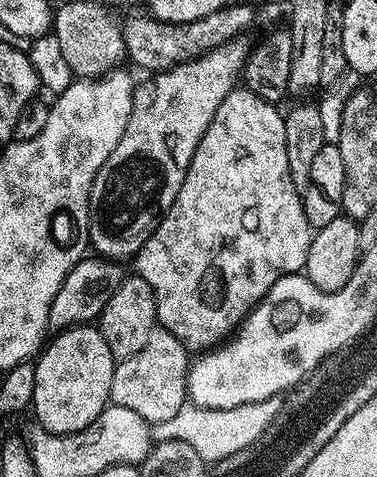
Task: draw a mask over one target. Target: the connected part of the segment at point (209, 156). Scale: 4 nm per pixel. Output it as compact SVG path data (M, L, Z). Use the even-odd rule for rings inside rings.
M244 86L235 87L226 95L196 146L172 206L133 257L133 271L152 286L157 323L187 350L215 347L235 331L239 321L281 276L303 271L306 244L298 229L300 220L295 205L294 208L290 205L290 196L286 193L286 122L283 113L274 108L277 107L271 101L252 94Z

